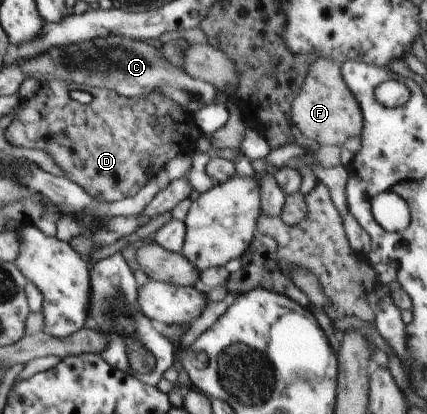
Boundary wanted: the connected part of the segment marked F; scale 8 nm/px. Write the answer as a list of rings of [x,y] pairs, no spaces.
[[[330,58],[317,59],[309,69],[299,94],[291,105],[291,121],[312,142],[320,146],[339,145],[361,135],[364,125],[357,99],[344,83],[341,64]]]

